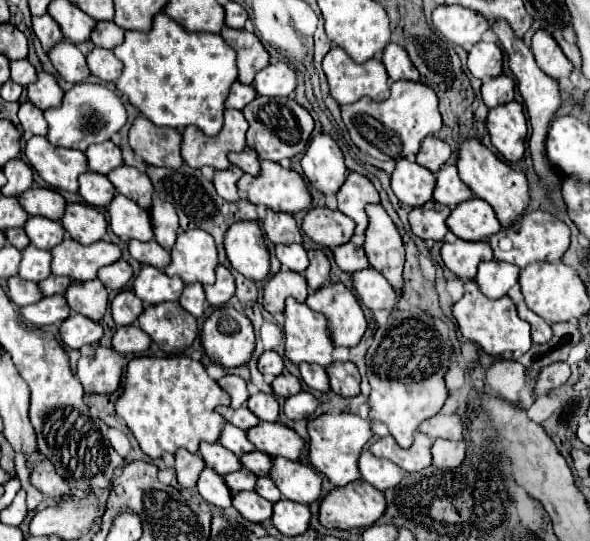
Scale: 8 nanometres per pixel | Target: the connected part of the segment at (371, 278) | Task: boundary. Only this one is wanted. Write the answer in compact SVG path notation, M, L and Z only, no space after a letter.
M364 268L354 272L352 280L360 302L370 310L392 310L396 306L398 294L392 292L392 286L378 270Z

